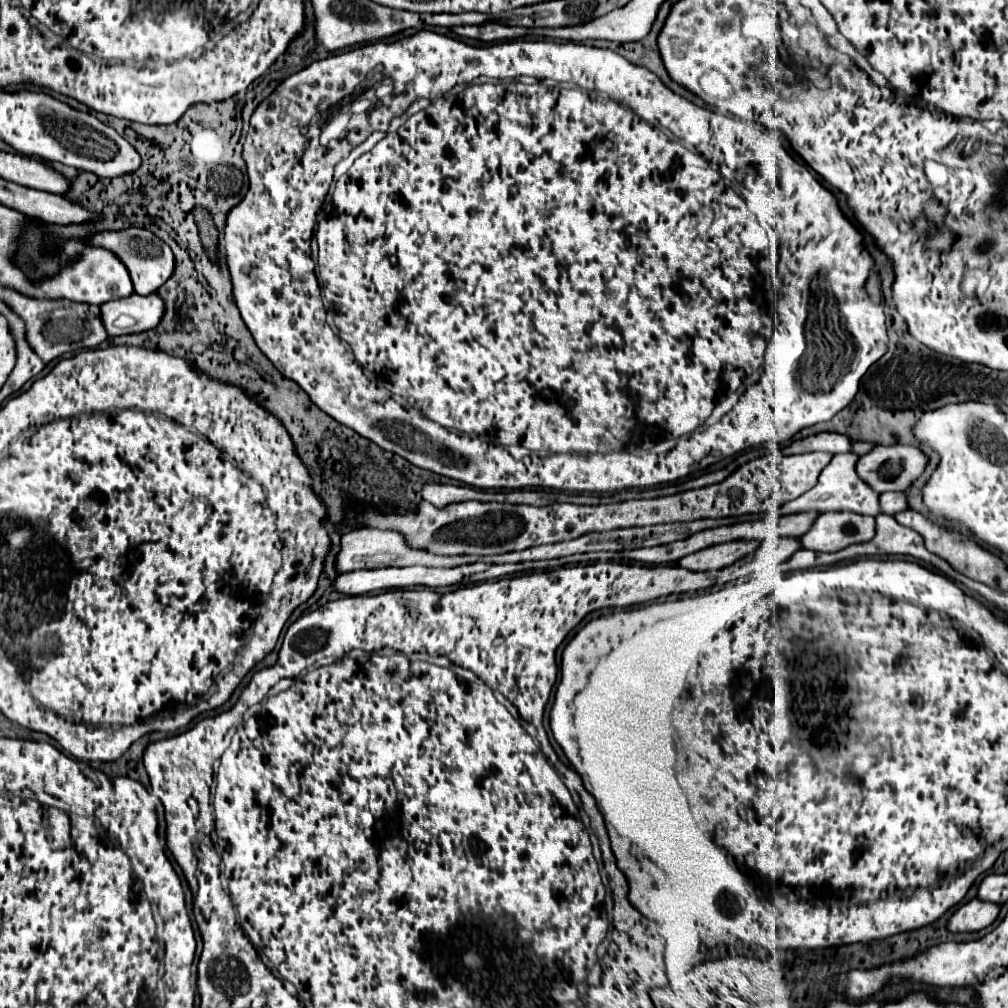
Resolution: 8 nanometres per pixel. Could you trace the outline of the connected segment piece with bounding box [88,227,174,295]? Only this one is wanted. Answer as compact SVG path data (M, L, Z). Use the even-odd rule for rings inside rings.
M130 227L124 231L102 231L94 237L90 237L88 243L106 247L120 257L120 261L126 265L126 269L132 277L134 291L138 295L150 295L150 293L158 291L174 273L174 255L172 255L170 247L150 231L136 229L136 227Z

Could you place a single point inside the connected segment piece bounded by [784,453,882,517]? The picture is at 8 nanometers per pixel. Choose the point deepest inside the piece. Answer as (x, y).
(839, 488)

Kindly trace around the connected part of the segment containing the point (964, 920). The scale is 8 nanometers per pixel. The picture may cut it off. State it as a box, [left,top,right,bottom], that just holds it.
[948,899,1000,933]

